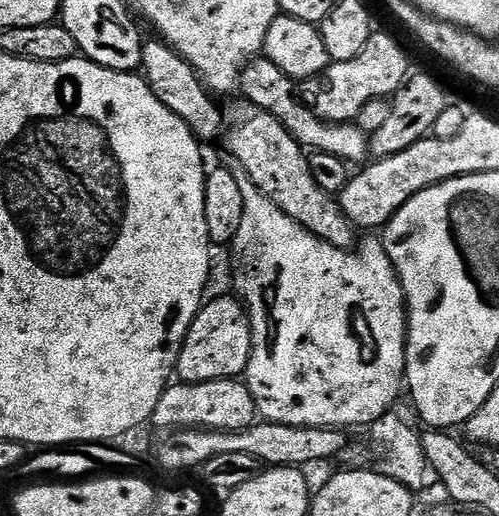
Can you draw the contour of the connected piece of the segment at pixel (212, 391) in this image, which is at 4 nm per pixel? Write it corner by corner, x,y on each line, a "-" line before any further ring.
242,379
210,380
200,384
172,383
161,394
153,424
162,430
212,428
222,432
240,432
256,423
255,399

